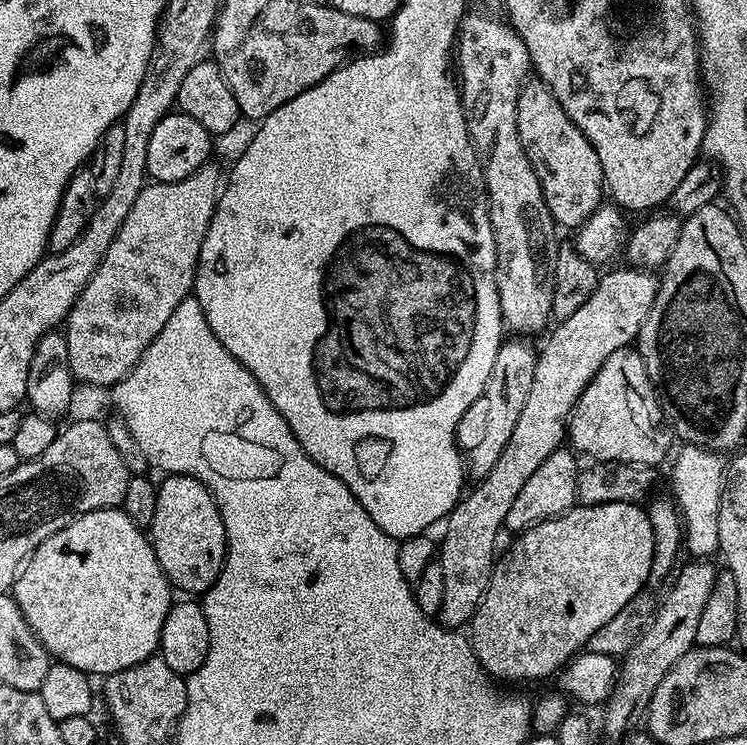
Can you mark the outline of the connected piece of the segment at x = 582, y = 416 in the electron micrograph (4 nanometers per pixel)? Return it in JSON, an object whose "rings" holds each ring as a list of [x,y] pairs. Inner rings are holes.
{"rings":[[[629,346],[618,350],[610,354],[606,362],[602,362],[598,374],[594,374],[586,390],[582,390],[575,408],[572,409],[566,436],[570,444],[572,440],[571,447],[577,453],[585,452],[586,455],[592,456],[588,458],[593,461],[617,460],[631,464],[659,465],[659,460],[667,454],[674,436],[664,419],[664,412],[660,409],[660,397],[656,395],[652,380],[646,374],[646,366],[635,347]]]}

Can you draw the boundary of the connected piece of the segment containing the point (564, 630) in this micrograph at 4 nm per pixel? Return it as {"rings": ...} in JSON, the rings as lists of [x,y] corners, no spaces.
{"rings":[[[610,502],[609,504],[586,504],[573,506],[567,512],[560,513],[538,524],[525,527],[524,531],[515,537],[516,540],[508,548],[504,557],[495,561],[492,573],[488,579],[488,585],[480,595],[480,605],[470,621],[470,643],[472,653],[477,662],[489,677],[497,676],[500,680],[540,680],[543,676],[559,673],[560,669],[577,655],[587,645],[589,638],[595,632],[602,630],[626,602],[630,602],[635,596],[641,595],[645,590],[644,583],[649,583],[652,575],[652,563],[654,562],[654,530],[650,526],[650,518],[647,511],[640,504],[627,504],[626,502]]]}

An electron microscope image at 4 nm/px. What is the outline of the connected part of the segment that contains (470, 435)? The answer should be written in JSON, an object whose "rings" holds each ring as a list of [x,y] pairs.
{"rings":[[[508,339],[500,345],[482,394],[468,407],[466,414],[462,414],[456,427],[456,446],[466,461],[467,475],[473,481],[482,479],[490,466],[498,462],[498,454],[506,450],[506,442],[510,442],[510,434],[518,423],[518,414],[522,414],[522,406],[526,406],[526,397],[530,395],[530,382],[534,382],[537,349],[532,349],[527,339]]]}

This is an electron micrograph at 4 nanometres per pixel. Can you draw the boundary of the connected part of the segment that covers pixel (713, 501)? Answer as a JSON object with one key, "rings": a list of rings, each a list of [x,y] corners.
{"rings":[[[684,444],[672,464],[672,492],[676,506],[680,510],[680,518],[684,525],[683,547],[692,551],[696,558],[711,557],[718,549],[718,502],[720,488],[724,485],[724,469],[726,460],[719,452],[711,452],[708,448],[699,448],[696,444]]]}

